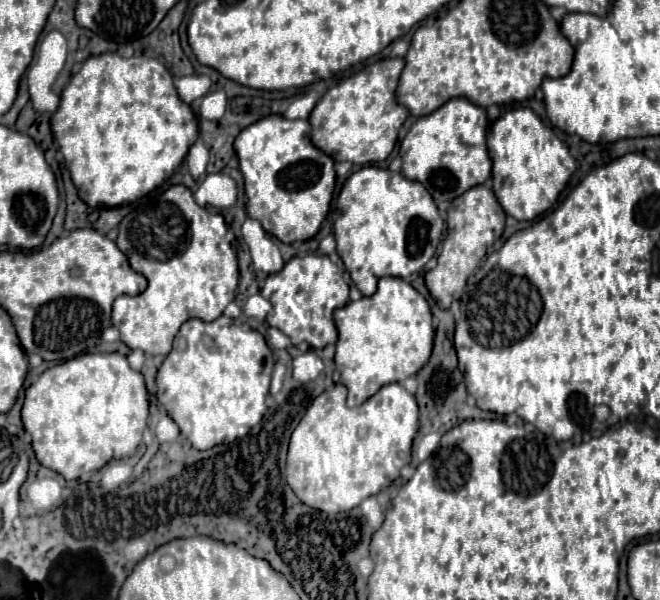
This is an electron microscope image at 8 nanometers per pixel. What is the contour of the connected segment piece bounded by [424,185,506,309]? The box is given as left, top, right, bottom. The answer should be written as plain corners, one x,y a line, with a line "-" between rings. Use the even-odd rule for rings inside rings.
476,185
450,203
446,215
448,231
442,243
442,253
438,255
436,267
430,269
424,277
424,283
440,309
448,309
450,303
460,297
466,279
476,271
478,261
486,255
488,247
492,247
494,241
502,235
504,221
506,221
506,213
502,211
494,191
486,185

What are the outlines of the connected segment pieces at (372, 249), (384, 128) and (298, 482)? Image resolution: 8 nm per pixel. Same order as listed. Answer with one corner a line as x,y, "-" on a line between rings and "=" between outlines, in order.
372,164
363,166
360,171
352,173
336,199
336,211
338,219
334,221
334,239
336,239
336,251
340,247
340,259
344,267
348,269
352,281
362,291
362,295
374,295
378,279
380,277
410,277
412,273
418,273
426,261
436,253
436,247
440,243
440,233
444,227
444,221
438,213
438,207
432,199
432,195
422,187
422,183
414,183
406,179
402,173
392,173
=
402,57
380,59
330,87
308,117
312,143
334,161
350,161
356,165
384,161
392,153
398,141
398,129
408,117
408,111
394,97
402,67
=
342,383
334,385
330,391
318,395
298,427
294,429
288,445
286,459
286,479
296,497
312,509
324,513
340,513
360,505
366,497
380,493
388,487
404,465
410,463
412,439
418,431
418,405
414,395
410,395
400,383
384,385
376,395
366,399
360,407
346,405
346,389

